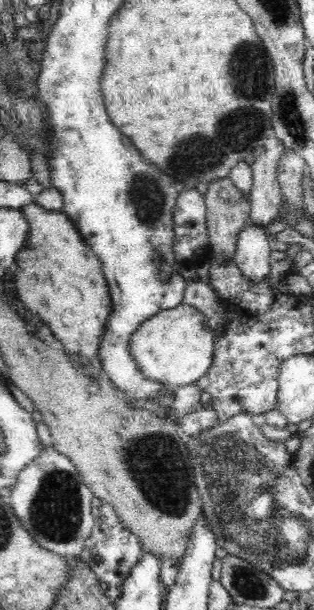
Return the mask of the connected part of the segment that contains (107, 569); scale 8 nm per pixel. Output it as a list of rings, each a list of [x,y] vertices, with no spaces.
[[[102,505],[102,507],[98,507],[98,510],[99,515],[95,519],[92,534],[84,541],[83,550],[79,556],[82,558],[82,562],[86,562],[94,570],[100,581],[107,583],[108,587],[115,585],[120,589],[124,579],[128,577],[144,551],[140,540],[128,529],[124,529],[124,525],[120,525],[121,519],[116,517],[116,510],[112,509],[112,505]]]

